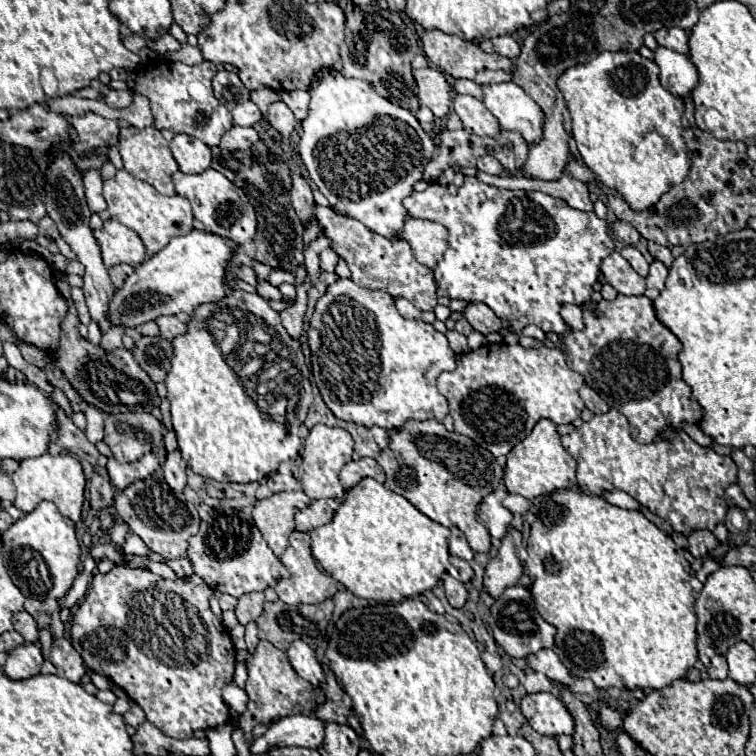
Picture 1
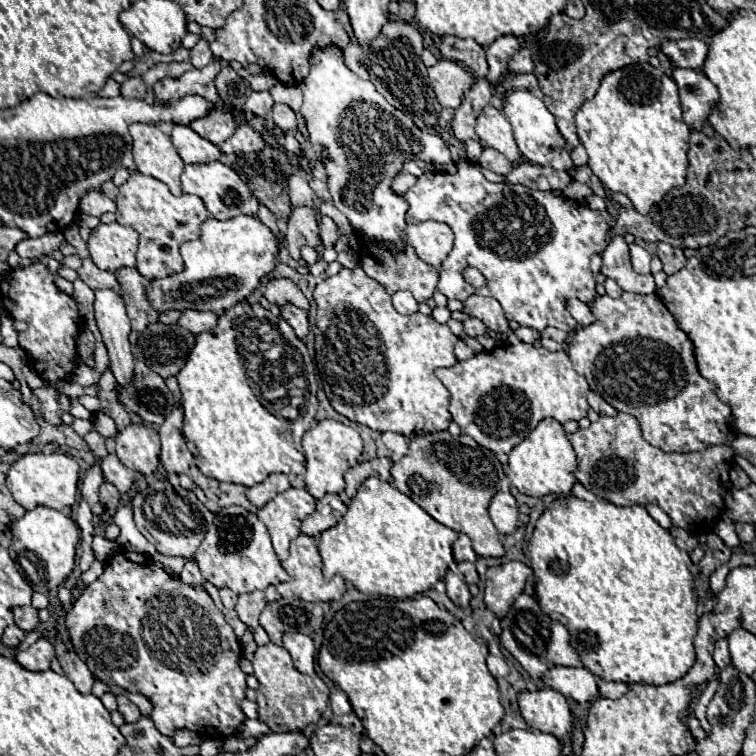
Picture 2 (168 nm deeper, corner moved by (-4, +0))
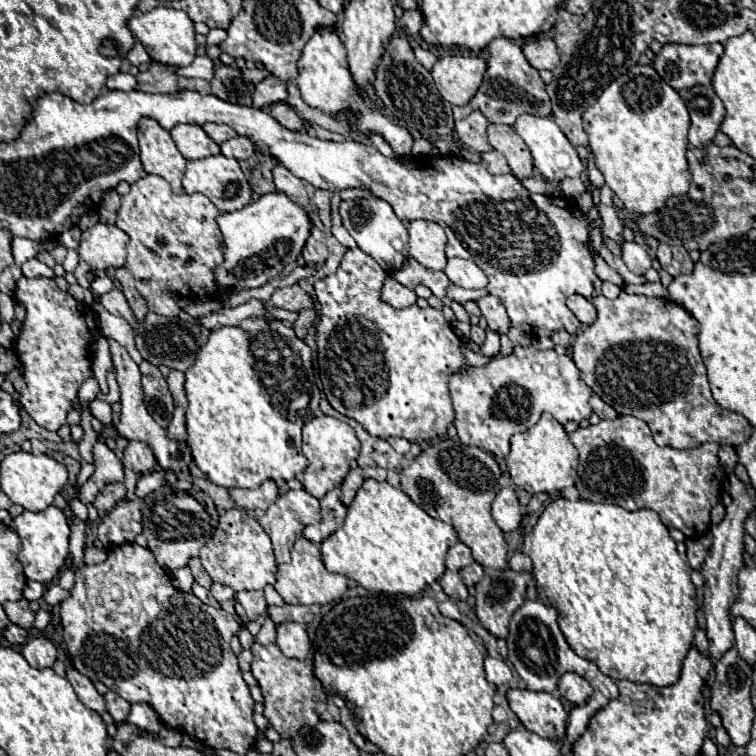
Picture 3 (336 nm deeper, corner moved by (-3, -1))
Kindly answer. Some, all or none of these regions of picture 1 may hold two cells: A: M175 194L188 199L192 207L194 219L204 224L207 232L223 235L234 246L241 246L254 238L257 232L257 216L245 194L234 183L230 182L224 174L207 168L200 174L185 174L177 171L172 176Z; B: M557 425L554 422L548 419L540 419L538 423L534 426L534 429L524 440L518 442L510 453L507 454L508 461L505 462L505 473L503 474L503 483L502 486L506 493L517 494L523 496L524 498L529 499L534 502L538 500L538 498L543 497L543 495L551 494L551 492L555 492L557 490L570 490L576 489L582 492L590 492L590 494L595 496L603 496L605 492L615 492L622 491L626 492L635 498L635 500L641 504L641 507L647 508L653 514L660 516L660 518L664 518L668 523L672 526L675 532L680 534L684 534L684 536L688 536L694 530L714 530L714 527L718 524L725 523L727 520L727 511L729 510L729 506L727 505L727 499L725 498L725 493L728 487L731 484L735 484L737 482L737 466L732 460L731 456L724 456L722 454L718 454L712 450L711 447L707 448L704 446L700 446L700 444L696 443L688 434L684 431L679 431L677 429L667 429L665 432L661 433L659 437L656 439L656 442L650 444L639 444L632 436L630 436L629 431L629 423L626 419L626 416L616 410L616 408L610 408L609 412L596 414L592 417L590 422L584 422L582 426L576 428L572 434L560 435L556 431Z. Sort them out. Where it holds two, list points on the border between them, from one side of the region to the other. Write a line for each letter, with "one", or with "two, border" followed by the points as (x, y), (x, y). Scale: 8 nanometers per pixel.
A: one
B: two, border (561, 436), (561, 445), (576, 463), (577, 487)

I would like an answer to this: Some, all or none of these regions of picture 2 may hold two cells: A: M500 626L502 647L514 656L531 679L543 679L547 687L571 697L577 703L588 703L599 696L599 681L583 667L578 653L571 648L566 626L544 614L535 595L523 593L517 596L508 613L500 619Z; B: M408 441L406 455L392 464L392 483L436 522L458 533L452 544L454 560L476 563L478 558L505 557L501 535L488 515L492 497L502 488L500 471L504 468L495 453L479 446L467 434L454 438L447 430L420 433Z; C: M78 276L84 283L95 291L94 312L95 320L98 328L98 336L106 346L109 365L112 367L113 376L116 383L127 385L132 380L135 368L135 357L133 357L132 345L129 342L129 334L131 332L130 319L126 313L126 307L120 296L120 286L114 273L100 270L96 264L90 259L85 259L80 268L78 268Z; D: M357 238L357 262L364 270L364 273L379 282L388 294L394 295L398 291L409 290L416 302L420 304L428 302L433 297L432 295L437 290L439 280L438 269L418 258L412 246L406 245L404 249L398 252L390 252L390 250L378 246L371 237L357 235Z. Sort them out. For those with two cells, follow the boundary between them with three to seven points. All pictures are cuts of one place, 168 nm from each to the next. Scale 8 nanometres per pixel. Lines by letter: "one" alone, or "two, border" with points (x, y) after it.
A: two, border (582, 667), (552, 665), (543, 674), (543, 678)
B: two, border (458, 533), (462, 532), (469, 539), (471, 547), (478, 557)
C: two, border (94, 290), (112, 287), (119, 293)
D: one

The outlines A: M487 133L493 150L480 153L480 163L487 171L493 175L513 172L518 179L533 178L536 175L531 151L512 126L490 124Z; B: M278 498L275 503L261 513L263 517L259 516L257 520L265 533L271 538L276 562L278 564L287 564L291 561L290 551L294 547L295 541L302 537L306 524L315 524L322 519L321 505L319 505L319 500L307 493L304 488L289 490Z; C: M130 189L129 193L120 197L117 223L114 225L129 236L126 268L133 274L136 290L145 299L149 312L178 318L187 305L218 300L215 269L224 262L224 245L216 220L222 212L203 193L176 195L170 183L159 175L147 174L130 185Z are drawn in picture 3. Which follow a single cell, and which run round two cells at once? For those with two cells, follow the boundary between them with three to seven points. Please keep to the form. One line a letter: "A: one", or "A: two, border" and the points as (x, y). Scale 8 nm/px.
A: two, border (493, 150), (496, 149), (504, 157), (511, 171)
B: one
C: one

